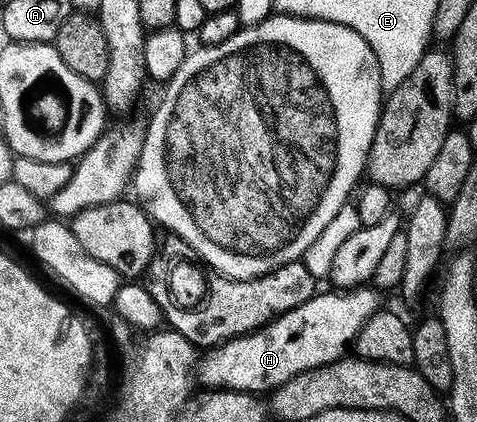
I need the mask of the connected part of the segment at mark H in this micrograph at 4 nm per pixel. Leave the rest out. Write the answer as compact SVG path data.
M356 288L354 290L344 290L342 292L331 292L335 294L323 294L323 292L316 292L309 300L305 300L305 304L301 304L297 308L293 308L289 312L285 312L280 318L273 319L268 326L261 327L260 330L255 330L251 334L243 334L240 338L230 338L228 342L224 342L222 346L217 346L206 351L207 354L198 359L197 362L197 378L207 385L207 388L222 388L225 390L242 390L244 392L270 392L276 386L285 384L285 380L289 380L293 376L297 376L301 372L305 372L309 368L317 368L324 366L330 362L335 362L339 358L344 357L352 349L357 332L361 332L361 328L365 324L365 320L369 320L369 316L373 316L375 311L380 309L381 302L379 302L380 295L371 288Z

